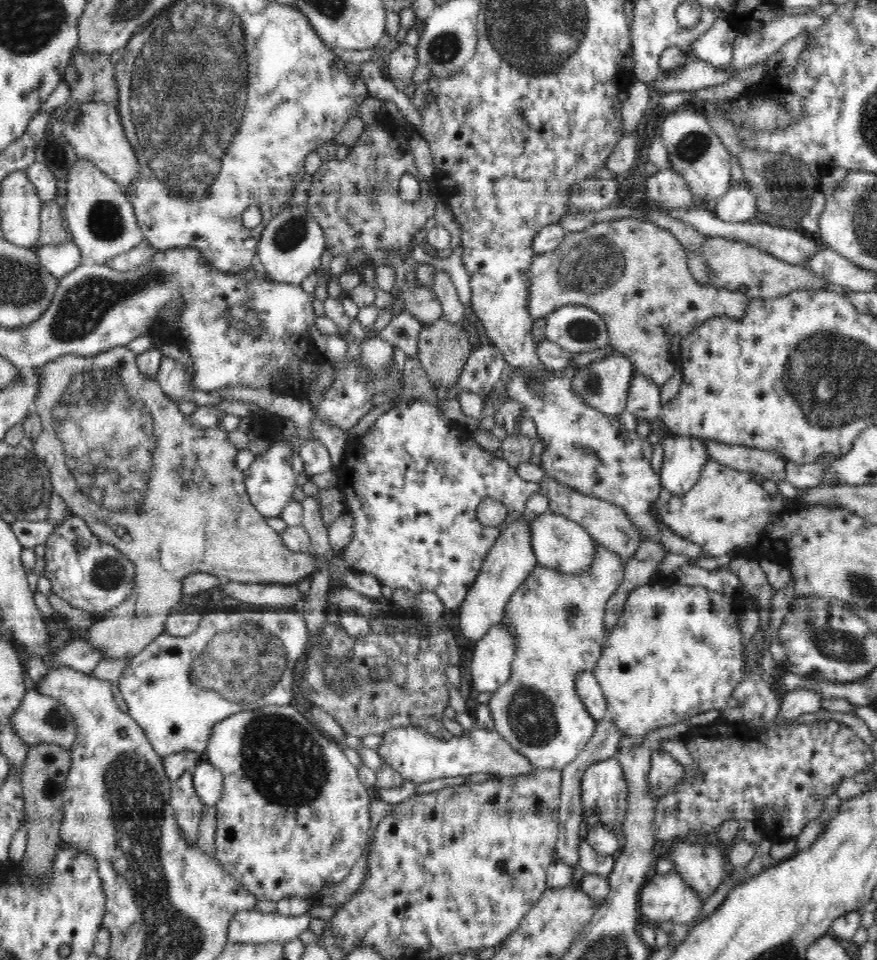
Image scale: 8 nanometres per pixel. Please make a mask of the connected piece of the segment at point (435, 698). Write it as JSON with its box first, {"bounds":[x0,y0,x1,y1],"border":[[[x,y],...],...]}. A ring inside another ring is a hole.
{"bounds":[299,617,460,739],"border":[[[334,617],[329,618],[324,624],[324,632],[320,636],[321,644],[309,647],[307,654],[302,656],[299,669],[300,682],[299,686],[304,686],[306,690],[312,692],[312,702],[314,706],[324,710],[330,714],[338,725],[344,729],[344,733],[348,733],[358,738],[364,738],[368,734],[388,733],[390,730],[414,727],[420,728],[428,732],[436,738],[450,739],[452,732],[448,732],[444,728],[443,714],[449,706],[450,692],[449,682],[446,676],[446,668],[448,666],[460,665],[460,647],[456,642],[456,636],[452,631],[438,632],[431,638],[430,636],[422,637],[418,635],[410,635],[406,632],[396,632],[390,634],[378,634],[370,630],[370,634],[360,636],[360,638],[348,638],[347,632],[338,625]],[[358,643],[366,643],[368,646],[378,648],[378,652],[373,657],[360,658],[357,655],[349,656],[346,652],[348,645]],[[378,668],[389,668],[389,676],[386,679],[370,680],[372,670]]]}

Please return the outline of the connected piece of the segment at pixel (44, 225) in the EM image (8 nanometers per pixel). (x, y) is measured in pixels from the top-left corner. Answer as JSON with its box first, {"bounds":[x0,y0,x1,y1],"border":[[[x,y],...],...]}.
{"bounds":[38,201,68,247],"border":[[[56,201],[43,203],[40,223],[41,234],[38,247],[59,246],[68,241],[68,232],[62,223],[61,208]]]}

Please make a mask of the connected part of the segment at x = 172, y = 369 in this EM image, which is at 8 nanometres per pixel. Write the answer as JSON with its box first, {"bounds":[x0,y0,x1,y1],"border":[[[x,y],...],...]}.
{"bounds":[156,357,224,407],"border":[[[164,357],[162,359],[156,379],[161,386],[161,389],[170,399],[177,402],[192,400],[199,406],[216,407],[218,402],[222,402],[224,398],[220,393],[208,394],[195,386],[193,377],[186,377],[186,368],[184,364],[172,359]]]}

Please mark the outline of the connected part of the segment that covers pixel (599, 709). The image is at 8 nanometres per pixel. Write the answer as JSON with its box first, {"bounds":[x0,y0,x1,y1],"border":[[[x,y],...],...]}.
{"bounds":[576,671,607,722],"border":[[[592,671],[580,672],[576,676],[576,693],[582,699],[586,711],[597,722],[607,717],[607,700]]]}

